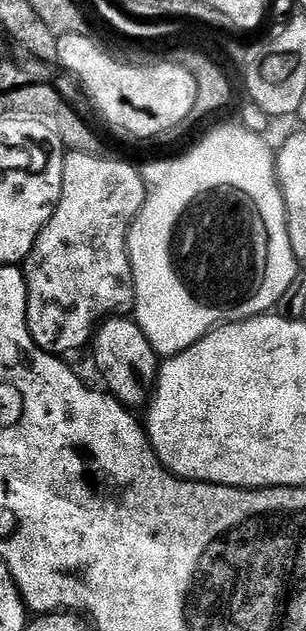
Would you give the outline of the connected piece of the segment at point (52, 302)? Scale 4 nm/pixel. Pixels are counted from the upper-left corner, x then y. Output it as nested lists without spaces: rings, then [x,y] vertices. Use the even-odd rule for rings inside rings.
[[[69,152],[65,156],[64,170],[62,171],[62,195],[60,196],[58,207],[54,211],[54,215],[50,215],[46,227],[42,227],[42,231],[30,251],[30,255],[22,263],[24,278],[26,279],[26,291],[28,292],[28,330],[34,339],[34,343],[38,343],[38,347],[42,347],[48,353],[68,355],[64,353],[72,353],[75,349],[82,348],[87,341],[89,344],[93,340],[98,326],[105,319],[128,315],[135,310],[136,284],[132,278],[132,264],[128,258],[128,230],[131,229],[133,221],[140,214],[143,202],[144,175],[139,168],[135,169],[130,162],[115,161],[111,155],[95,157],[85,153]]]

